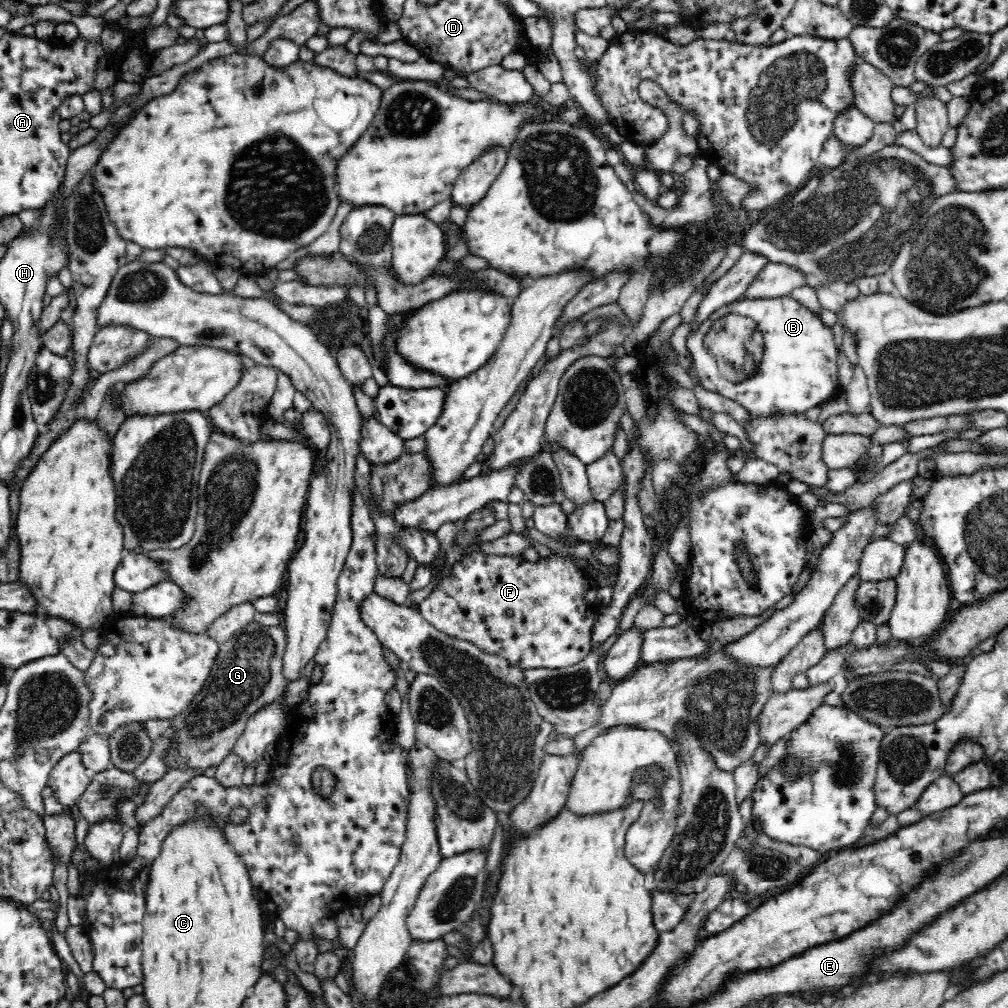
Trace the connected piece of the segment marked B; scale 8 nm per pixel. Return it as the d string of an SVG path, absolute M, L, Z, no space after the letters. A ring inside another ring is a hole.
M789 295L780 296L773 299L744 299L740 298L715 310L698 329L688 336L686 341L689 352L692 353L695 364L695 371L699 377L699 382L706 390L718 392L730 400L740 403L749 413L756 416L770 416L770 414L788 414L788 412L806 412L808 408L823 404L824 401L836 395L841 389L838 380L838 366L836 365L836 343L834 343L834 332L831 327L826 325L820 315L814 314L807 306L800 304L796 299Z

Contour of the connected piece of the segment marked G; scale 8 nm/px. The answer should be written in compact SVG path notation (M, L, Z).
M256 621L246 626L246 628L239 630L234 636L230 637L230 640L227 640L223 643L219 643L219 651L214 664L212 664L210 668L209 677L206 678L200 690L198 690L198 692L196 692L196 694L192 696L190 704L188 704L188 706L186 706L186 708L184 708L184 710L182 710L180 714L176 714L176 716L173 717L171 720L171 726L169 730L172 731L173 744L171 745L171 748L168 751L164 752L164 756L160 758L160 761L164 761L164 765L166 765L167 771L171 771L172 769L188 769L188 771L192 771L192 773L194 773L194 776L202 775L204 774L207 768L210 768L210 766L217 767L224 760L224 758L226 758L226 755L230 754L230 751L233 750L234 744L240 738L240 735L244 732L246 721L255 712L258 712L260 708L266 706L266 704L272 704L274 700L279 699L282 696L287 684L287 680L283 675L283 656L285 655L286 647L286 635L284 634L284 630L282 630L281 627L262 626L256 623Z

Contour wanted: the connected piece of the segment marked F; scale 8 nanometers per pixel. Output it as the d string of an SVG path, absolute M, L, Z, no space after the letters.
M472 552L465 557L462 557L455 565L452 566L451 572L447 577L444 577L437 586L430 592L428 597L418 606L424 619L428 621L432 626L438 630L444 632L444 634L450 635L456 639L468 641L480 651L494 656L500 656L508 663L523 671L535 668L564 668L565 666L572 666L578 664L590 650L590 634L592 634L592 628L600 616L600 612L603 610L605 603L596 598L597 590L600 588L592 576L588 575L582 568L578 567L577 560L574 554L568 552L554 552L549 556L539 556L535 562L524 559L521 555L512 556L498 556L498 555L484 555L480 552Z

